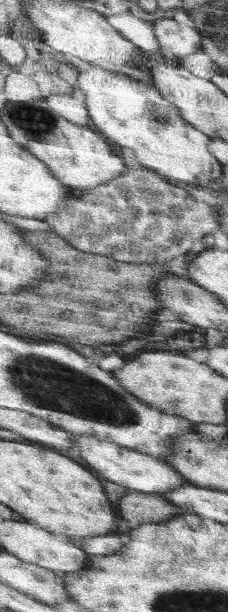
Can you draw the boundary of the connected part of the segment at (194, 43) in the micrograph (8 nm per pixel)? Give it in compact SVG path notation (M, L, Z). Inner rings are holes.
M173 18L157 20L155 31L162 48L169 48L180 59L203 46L203 33L196 26L181 24Z

